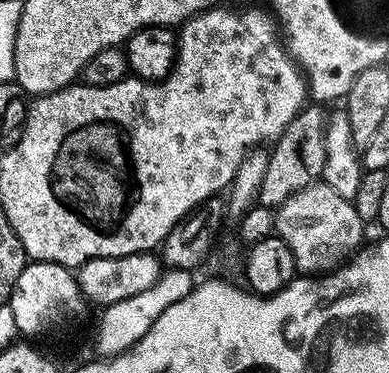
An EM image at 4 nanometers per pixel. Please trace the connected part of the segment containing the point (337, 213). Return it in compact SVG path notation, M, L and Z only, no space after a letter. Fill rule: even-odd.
M324 184L305 186L277 207L274 229L277 237L292 248L295 271L306 276L321 276L338 269L363 245L364 224L356 216L353 201L332 192Z

